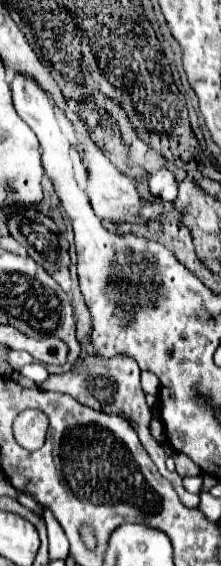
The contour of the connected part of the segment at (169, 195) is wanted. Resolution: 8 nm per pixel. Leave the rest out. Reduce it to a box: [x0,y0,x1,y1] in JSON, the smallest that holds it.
[150,168,178,202]

